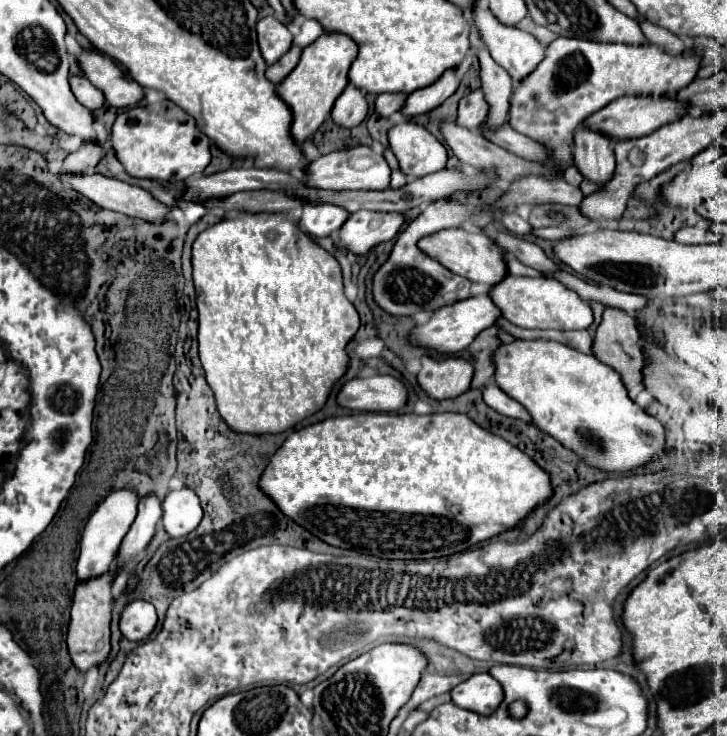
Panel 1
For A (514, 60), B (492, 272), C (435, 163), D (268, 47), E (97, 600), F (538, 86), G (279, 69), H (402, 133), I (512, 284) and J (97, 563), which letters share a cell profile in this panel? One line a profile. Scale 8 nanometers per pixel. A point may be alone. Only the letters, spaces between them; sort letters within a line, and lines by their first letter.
A
B
C H
D
E
F
G
I
J

